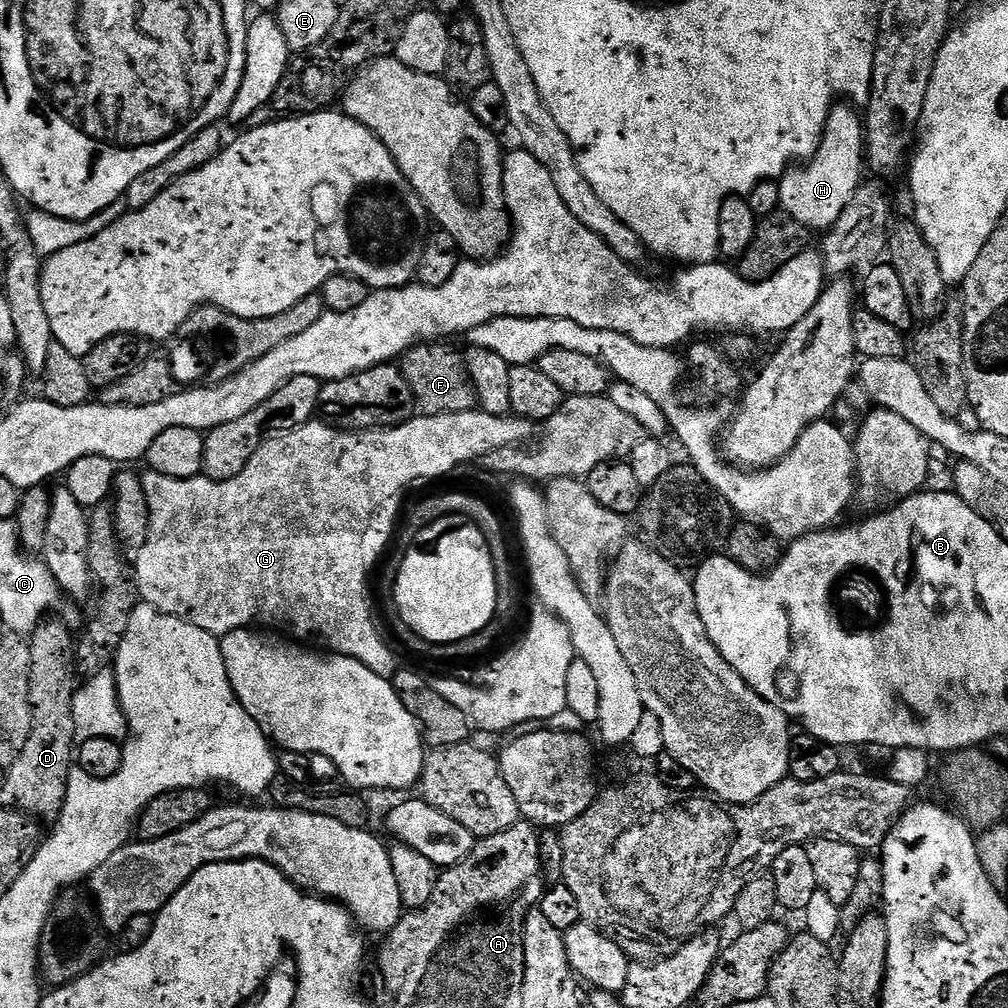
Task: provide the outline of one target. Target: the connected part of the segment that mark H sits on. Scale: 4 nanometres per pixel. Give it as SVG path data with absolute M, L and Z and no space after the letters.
M844 102L833 106L824 123L824 133L815 154L799 166L789 168L779 177L783 215L794 218L794 222L813 233L823 233L832 228L838 218L842 218L842 210L846 210L850 198L854 198L860 188L860 175L866 172L864 125L861 117L856 117L855 111L857 112L855 107Z

